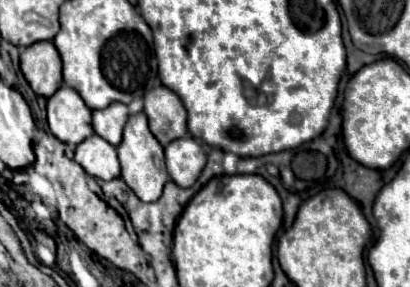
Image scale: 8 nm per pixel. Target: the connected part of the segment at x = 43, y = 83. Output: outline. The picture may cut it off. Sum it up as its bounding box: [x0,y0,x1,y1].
[21,41,63,97]

